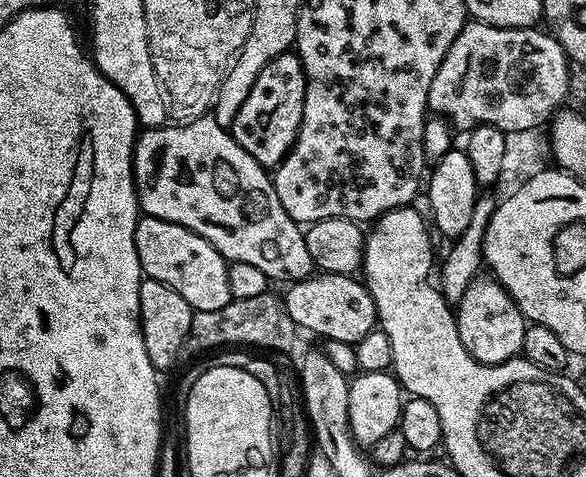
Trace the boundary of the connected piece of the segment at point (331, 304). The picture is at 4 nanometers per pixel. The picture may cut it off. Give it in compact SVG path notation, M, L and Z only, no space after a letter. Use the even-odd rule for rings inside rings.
M314 273L311 278L292 283L283 294L287 316L302 331L322 334L322 339L356 343L378 325L375 300L369 295L364 281L348 274Z

